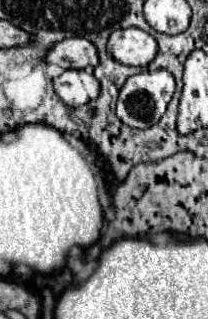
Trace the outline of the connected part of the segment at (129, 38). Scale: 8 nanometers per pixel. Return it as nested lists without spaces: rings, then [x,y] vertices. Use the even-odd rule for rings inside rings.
[[[130,27],[130,29],[118,29],[108,39],[108,53],[114,61],[120,61],[122,65],[134,65],[144,67],[148,65],[158,51],[158,45],[152,35],[144,33],[142,29]]]

